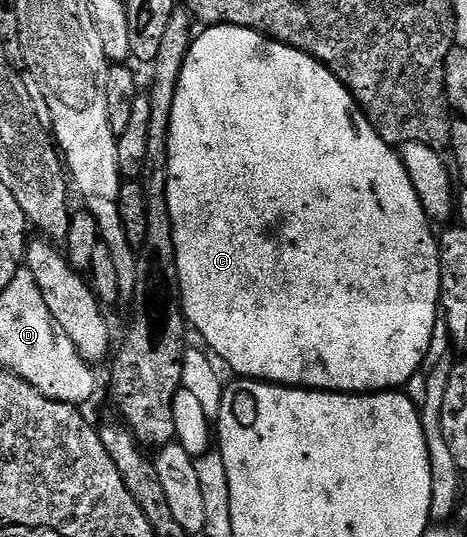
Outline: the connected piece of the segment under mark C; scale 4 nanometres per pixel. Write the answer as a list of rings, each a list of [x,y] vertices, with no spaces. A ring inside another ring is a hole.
[[[210,26],[210,27],[207,27],[207,28],[204,28],[204,29],[201,29],[201,31],[202,31],[202,32],[201,32],[201,34],[200,34],[200,31],[199,31],[199,33],[197,33],[197,34],[196,34],[196,35],[195,35],[195,37],[193,37],[193,40],[192,40],[192,47],[191,47],[191,48],[190,48],[190,52],[189,52],[189,53],[188,53],[188,55],[187,55],[187,56],[186,56],[186,60],[185,60],[185,61],[184,61],[184,67],[183,67],[183,68],[182,68],[182,76],[181,76],[181,77],[180,77],[180,83],[178,83],[178,84],[177,84],[177,86],[176,86],[176,95],[175,95],[175,96],[174,96],[174,112],[173,112],[173,113],[172,113],[172,123],[171,123],[171,124],[170,124],[170,136],[169,136],[169,137],[168,137],[168,203],[169,203],[169,204],[170,204],[170,220],[171,220],[171,221],[172,221],[172,227],[173,227],[173,228],[174,228],[174,248],[175,248],[175,249],[176,249],[176,263],[177,263],[177,264],[178,264],[178,276],[179,276],[179,277],[180,277],[180,297],[181,297],[181,299],[182,299],[182,301],[183,301],[183,304],[184,304],[184,316],[185,316],[185,319],[186,319],[186,321],[187,321],[187,323],[188,323],[188,325],[189,325],[189,327],[191,327],[191,329],[192,329],[192,330],[193,330],[193,331],[195,331],[195,333],[196,333],[196,330],[197,330],[197,332],[198,332],[198,333],[200,333],[200,334],[201,334],[201,336],[202,336],[202,337],[204,337],[204,342],[205,342],[205,344],[204,344],[204,343],[203,343],[203,345],[204,345],[204,346],[205,346],[205,347],[207,347],[207,349],[208,349],[208,350],[209,350],[209,351],[211,351],[211,353],[212,353],[212,354],[213,354],[213,355],[215,355],[215,357],[216,357],[216,358],[217,358],[217,359],[219,359],[219,358],[218,358],[218,357],[220,357],[220,358],[221,358],[221,360],[222,360],[222,361],[224,361],[224,362],[225,362],[225,364],[226,364],[226,365],[228,365],[228,366],[229,366],[229,368],[230,368],[230,369],[232,369],[232,370],[233,370],[233,372],[234,372],[234,373],[236,373],[236,374],[233,374],[233,375],[236,375],[236,376],[243,376],[243,377],[244,377],[244,378],[245,378],[245,379],[248,379],[248,380],[259,380],[259,381],[262,381],[262,382],[271,382],[271,383],[273,383],[273,384],[275,384],[275,385],[278,385],[278,386],[295,386],[295,387],[297,387],[297,388],[303,388],[303,389],[306,389],[306,390],[333,390],[333,392],[335,392],[335,393],[336,393],[336,394],[375,394],[375,393],[377,393],[377,392],[383,392],[383,391],[385,391],[385,390],[394,390],[394,391],[399,391],[399,390],[400,390],[400,389],[401,389],[401,388],[404,388],[404,385],[406,385],[406,384],[407,384],[407,382],[408,382],[408,381],[410,381],[410,380],[411,380],[411,378],[412,378],[412,377],[414,377],[414,376],[415,376],[415,374],[416,374],[416,373],[418,373],[418,372],[419,372],[419,370],[420,370],[420,365],[422,365],[422,364],[423,364],[423,362],[424,362],[424,361],[426,361],[426,360],[427,360],[427,358],[428,358],[428,353],[430,353],[430,352],[431,352],[431,350],[432,350],[432,337],[434,337],[434,336],[435,336],[435,334],[436,334],[436,322],[437,322],[437,326],[438,326],[438,315],[439,315],[439,314],[440,314],[440,313],[441,313],[441,310],[442,310],[442,303],[441,303],[441,301],[440,301],[440,288],[441,288],[441,285],[442,285],[442,271],[441,271],[441,268],[440,268],[440,243],[439,243],[439,241],[438,241],[438,238],[437,238],[437,235],[436,235],[436,234],[435,234],[435,233],[434,233],[434,234],[433,234],[433,235],[432,235],[432,230],[431,230],[431,228],[432,228],[432,229],[433,229],[433,227],[432,227],[432,226],[431,226],[431,225],[430,225],[430,219],[429,219],[429,217],[428,217],[428,215],[427,215],[427,214],[425,214],[425,213],[424,213],[424,209],[423,209],[423,208],[422,208],[422,204],[421,204],[421,203],[420,203],[420,201],[419,201],[419,200],[418,200],[418,192],[417,192],[417,191],[416,191],[416,189],[415,189],[415,188],[414,188],[414,184],[413,184],[413,183],[412,183],[412,181],[411,181],[411,180],[410,180],[410,176],[409,176],[409,175],[408,175],[408,173],[407,173],[407,172],[406,172],[406,168],[405,168],[405,167],[404,167],[404,162],[403,162],[403,161],[402,161],[402,160],[401,160],[401,159],[400,159],[400,156],[399,156],[399,153],[397,153],[397,151],[396,151],[396,150],[395,150],[395,149],[394,149],[394,147],[393,147],[393,146],[391,146],[391,145],[390,145],[390,144],[389,144],[389,143],[388,143],[388,141],[387,141],[387,140],[386,140],[386,139],[385,139],[385,138],[384,138],[384,137],[383,137],[383,136],[381,136],[381,134],[380,134],[380,132],[379,132],[379,130],[377,130],[377,129],[376,129],[376,127],[375,127],[375,126],[373,126],[373,124],[372,124],[372,122],[371,122],[371,120],[369,120],[369,118],[368,118],[368,116],[367,116],[367,114],[365,114],[365,113],[364,113],[364,108],[363,108],[363,106],[361,106],[361,105],[360,105],[360,103],[359,103],[359,102],[357,102],[357,101],[356,101],[356,97],[355,97],[355,96],[354,96],[354,95],[353,95],[353,94],[352,94],[352,92],[351,92],[351,90],[349,90],[349,89],[348,89],[348,87],[347,87],[347,86],[345,86],[345,85],[344,85],[344,83],[343,83],[343,82],[341,82],[341,81],[340,81],[340,79],[339,79],[339,78],[337,78],[337,77],[336,77],[336,75],[335,75],[335,74],[333,74],[333,73],[332,73],[332,71],[331,71],[331,70],[329,70],[329,69],[328,69],[328,67],[327,67],[327,66],[325,66],[325,65],[324,65],[324,63],[322,63],[322,62],[320,62],[320,61],[318,61],[318,60],[317,60],[317,58],[313,58],[313,57],[312,57],[312,55],[311,55],[311,54],[308,54],[308,53],[307,53],[307,52],[305,52],[305,51],[304,51],[304,50],[296,50],[296,49],[294,49],[294,48],[293,48],[293,46],[287,46],[287,44],[286,44],[286,43],[285,43],[285,42],[278,42],[278,41],[276,41],[276,39],[274,39],[274,38],[269,38],[269,37],[267,37],[267,36],[265,36],[265,35],[263,35],[263,34],[259,34],[259,32],[257,32],[257,31],[256,31],[256,30],[247,30],[247,29],[246,29],[246,28],[242,28],[242,27],[241,27],[241,26]]]

